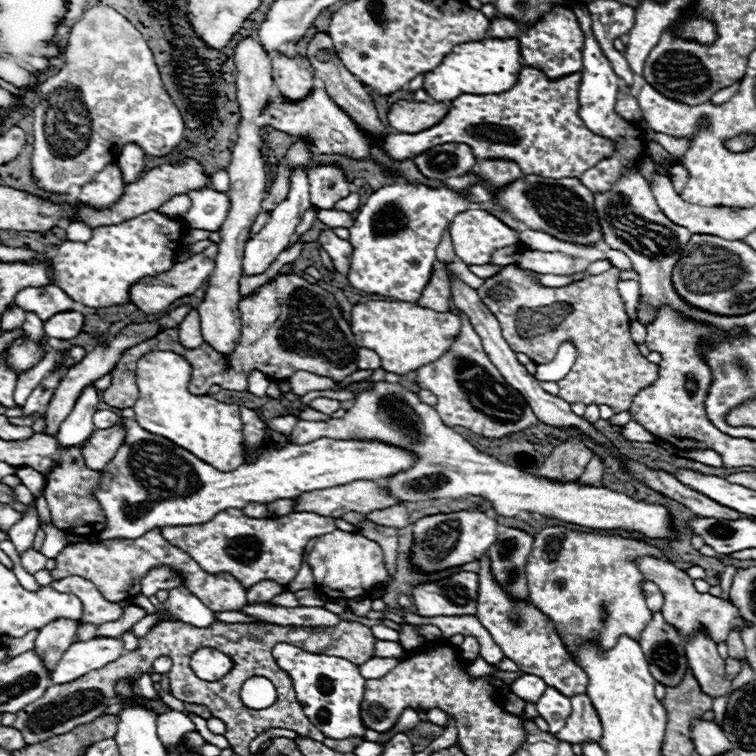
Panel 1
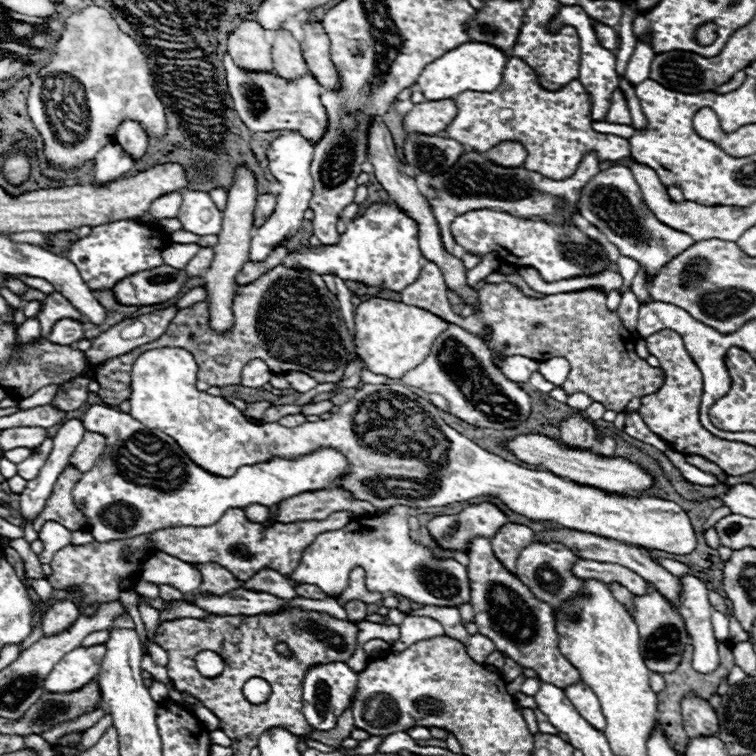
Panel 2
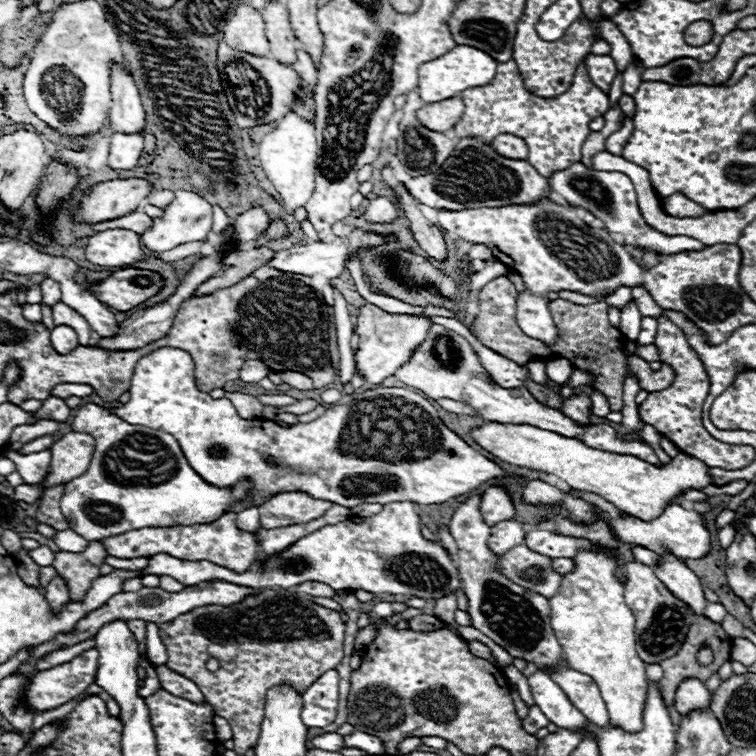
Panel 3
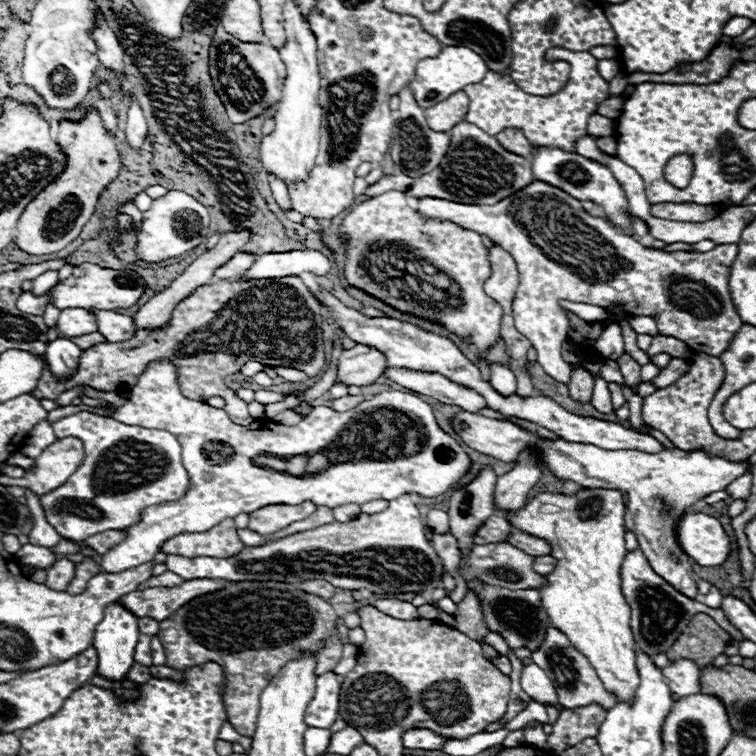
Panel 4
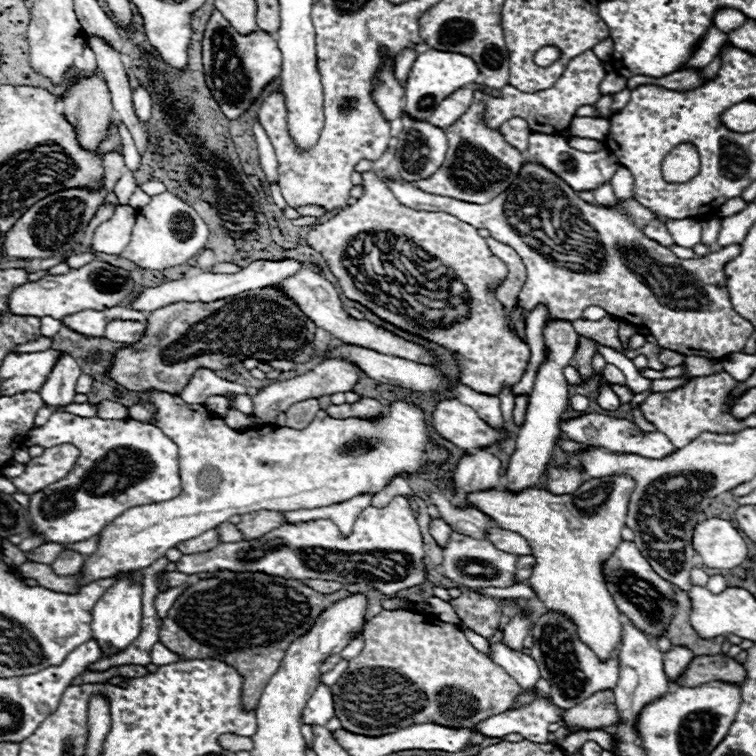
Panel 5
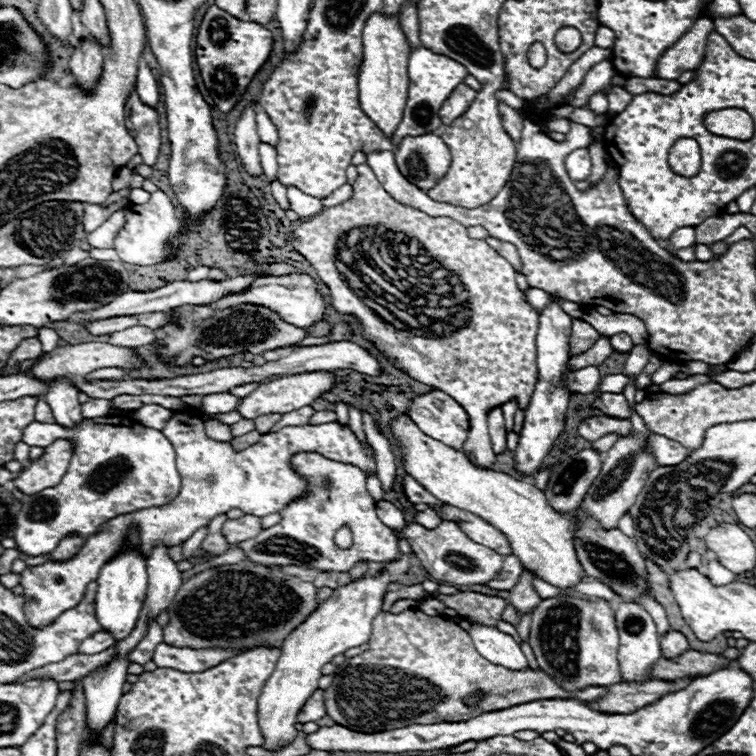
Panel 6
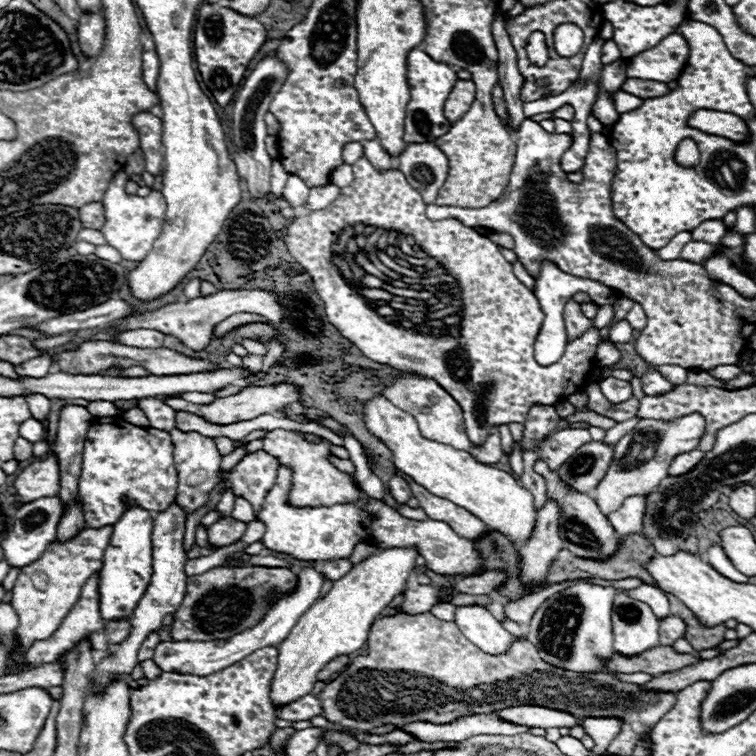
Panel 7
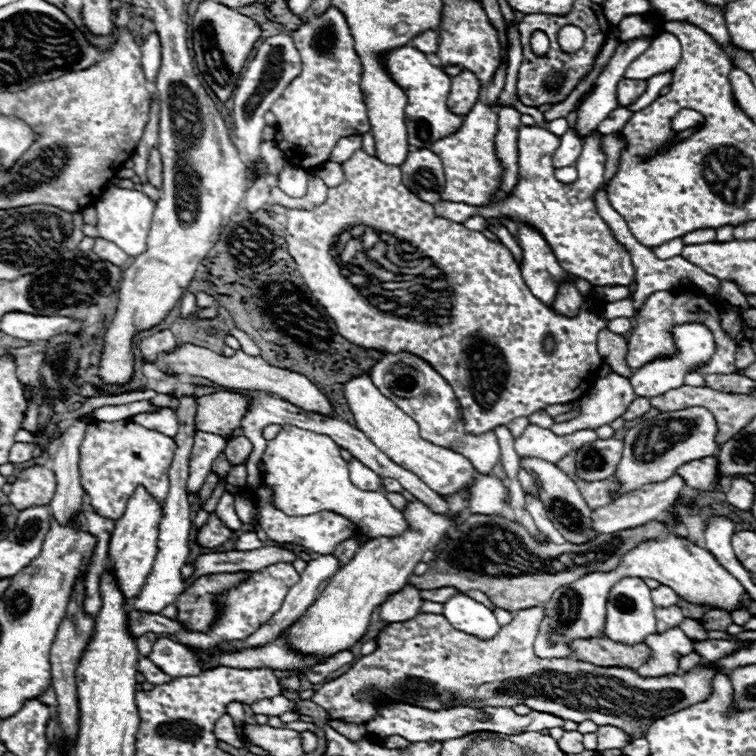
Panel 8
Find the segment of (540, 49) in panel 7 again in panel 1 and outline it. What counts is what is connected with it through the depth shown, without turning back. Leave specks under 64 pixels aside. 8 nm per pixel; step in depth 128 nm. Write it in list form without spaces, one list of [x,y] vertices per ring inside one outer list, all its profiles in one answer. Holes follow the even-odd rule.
[[[522,66],[516,84],[510,90],[502,94],[462,94],[450,102],[448,116],[440,124],[424,132],[418,132],[418,134],[388,134],[384,148],[388,148],[388,156],[392,156],[392,160],[402,162],[438,144],[458,142],[458,144],[468,144],[476,158],[516,160],[522,168],[522,174],[538,174],[538,176],[556,178],[556,180],[558,178],[580,178],[588,168],[596,166],[600,160],[610,158],[614,154],[614,142],[604,136],[594,134],[580,120],[578,86],[580,86],[580,72],[572,76],[564,76],[560,80],[548,80],[544,72],[540,72],[538,68]]]

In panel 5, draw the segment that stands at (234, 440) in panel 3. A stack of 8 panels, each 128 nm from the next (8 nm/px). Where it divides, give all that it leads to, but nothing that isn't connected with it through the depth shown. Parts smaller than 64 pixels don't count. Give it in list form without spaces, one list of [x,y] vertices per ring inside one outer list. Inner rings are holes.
[[[156,392],[144,396],[140,400],[154,402],[158,408],[156,426],[174,440],[178,446],[178,464],[182,476],[182,492],[178,498],[170,502],[156,502],[146,506],[136,506],[120,514],[104,528],[104,536],[98,542],[94,554],[84,560],[80,570],[78,586],[86,586],[100,578],[110,578],[116,572],[128,570],[144,570],[158,558],[162,558],[170,548],[186,542],[190,538],[200,536],[206,530],[216,528],[220,522],[226,522],[234,514],[250,514],[260,510],[276,510],[290,512],[302,508],[322,508],[336,502],[350,500],[362,492],[378,494],[390,478],[404,472],[420,472],[426,464],[442,464],[448,458],[444,448],[436,448],[426,434],[424,412],[406,402],[394,402],[390,412],[380,422],[368,422],[362,418],[346,418],[336,420],[330,418],[324,410],[318,410],[314,420],[302,428],[250,428],[246,432],[238,432],[226,426],[222,418],[212,416],[202,404],[186,404],[176,394]]]

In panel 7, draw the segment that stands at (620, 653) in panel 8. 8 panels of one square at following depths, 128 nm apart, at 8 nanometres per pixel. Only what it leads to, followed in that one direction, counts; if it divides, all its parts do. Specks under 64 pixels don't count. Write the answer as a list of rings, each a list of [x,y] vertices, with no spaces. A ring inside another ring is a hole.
[[[658,646],[642,652],[640,656],[620,656],[618,652],[612,654],[612,658],[604,660],[604,666],[612,672],[632,674],[632,672],[646,672],[652,676],[674,672],[676,668],[696,664],[696,656],[692,654],[678,654],[670,646]]]

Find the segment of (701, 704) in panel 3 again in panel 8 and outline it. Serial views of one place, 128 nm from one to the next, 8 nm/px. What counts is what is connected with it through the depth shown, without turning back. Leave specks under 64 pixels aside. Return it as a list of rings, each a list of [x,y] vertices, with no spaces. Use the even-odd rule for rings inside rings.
[[[668,606],[668,608],[656,608],[656,622],[658,622],[658,632],[664,632],[666,628],[680,626],[684,620],[684,614],[680,606]]]

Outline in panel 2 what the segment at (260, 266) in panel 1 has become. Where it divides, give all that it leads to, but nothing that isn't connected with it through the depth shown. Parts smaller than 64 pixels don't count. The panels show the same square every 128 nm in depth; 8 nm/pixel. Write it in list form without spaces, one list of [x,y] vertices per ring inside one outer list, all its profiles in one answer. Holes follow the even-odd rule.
[[[286,130],[284,134],[280,134],[268,144],[266,148],[268,170],[280,182],[282,190],[278,194],[278,202],[276,202],[272,216],[264,222],[264,226],[256,228],[252,234],[250,260],[264,260],[276,246],[280,246],[282,242],[286,242],[298,232],[304,210],[308,210],[308,202],[312,198],[312,188],[314,188],[314,180],[310,174],[312,156],[314,156],[314,146],[304,136],[300,136],[296,130]]]

